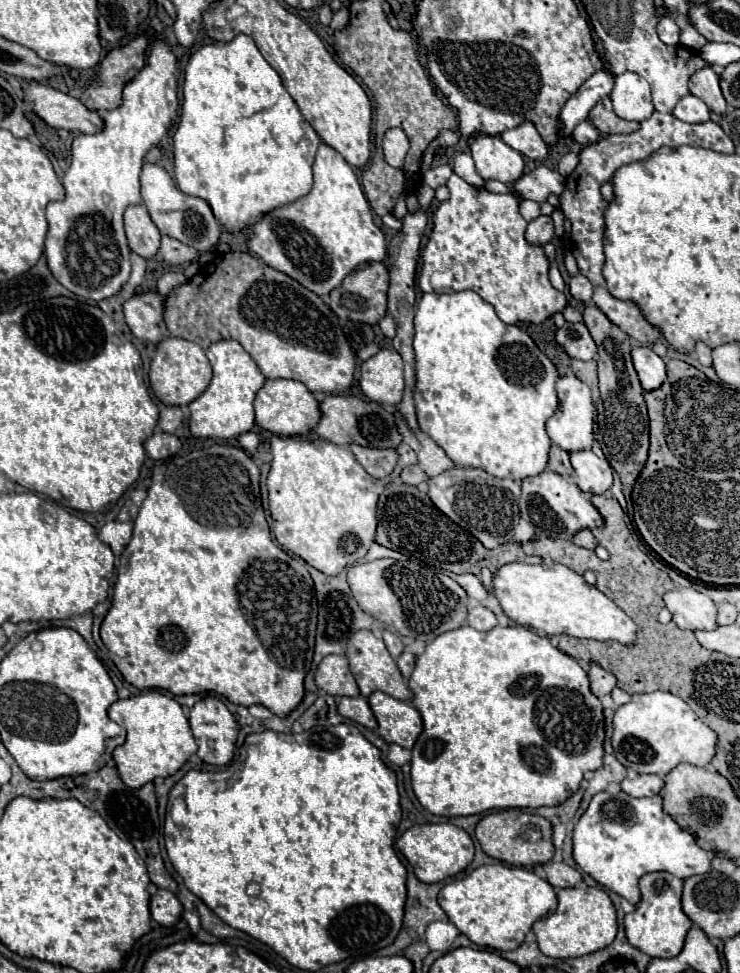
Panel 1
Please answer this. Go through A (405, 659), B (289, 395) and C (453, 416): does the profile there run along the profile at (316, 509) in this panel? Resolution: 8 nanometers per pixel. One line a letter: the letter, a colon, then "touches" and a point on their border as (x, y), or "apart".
A: apart
B: touches (292, 436)
C: apart

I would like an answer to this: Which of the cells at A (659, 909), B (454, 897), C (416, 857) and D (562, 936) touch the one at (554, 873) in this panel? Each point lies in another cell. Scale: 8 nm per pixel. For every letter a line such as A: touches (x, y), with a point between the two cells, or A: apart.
A: apart
B: touches (549, 882)
C: apart
D: touches (569, 887)

